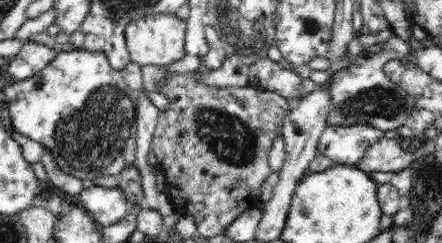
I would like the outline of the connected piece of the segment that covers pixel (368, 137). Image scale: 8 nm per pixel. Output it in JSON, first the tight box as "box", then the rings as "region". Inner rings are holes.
{"box":[317,125,383,165],"region":[[[327,125],[318,140],[317,152],[331,157],[337,165],[356,165],[366,148],[383,137],[383,131],[371,125]]]}

